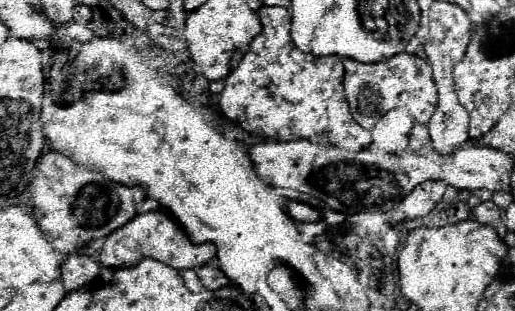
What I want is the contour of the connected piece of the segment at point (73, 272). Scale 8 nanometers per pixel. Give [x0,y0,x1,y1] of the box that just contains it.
[61,254,101,290]

